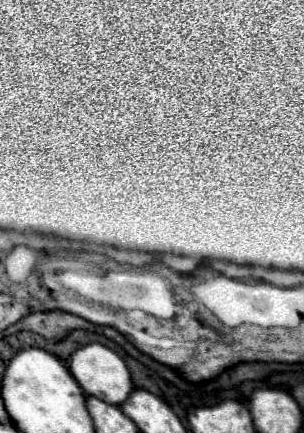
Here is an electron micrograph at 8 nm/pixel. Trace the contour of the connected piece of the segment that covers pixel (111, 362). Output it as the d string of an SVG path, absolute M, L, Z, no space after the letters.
M89 343L89 345L79 347L71 355L69 371L87 395L101 397L101 401L109 401L111 405L121 405L121 401L125 401L125 397L129 397L129 393L133 391L131 375L127 371L123 359L115 351L111 351L109 347L105 347L101 343Z

